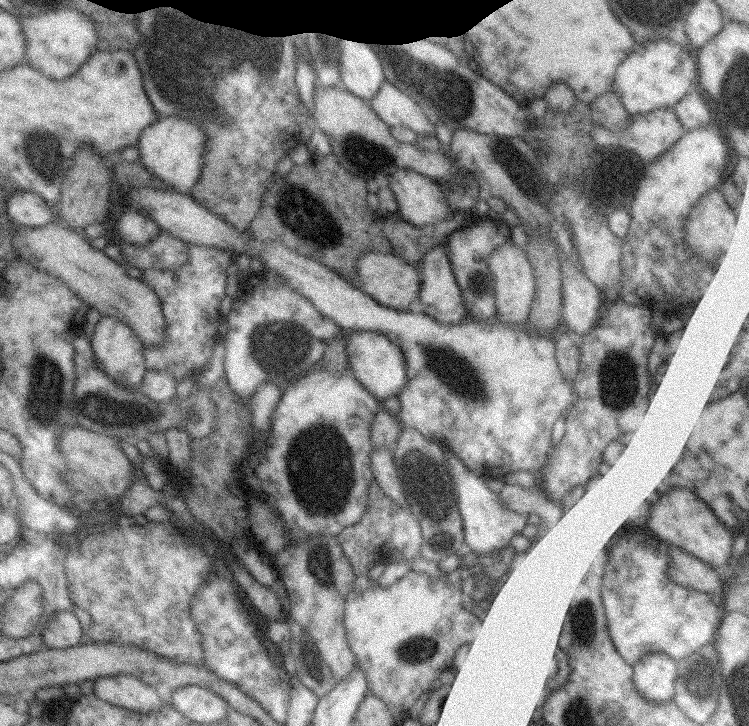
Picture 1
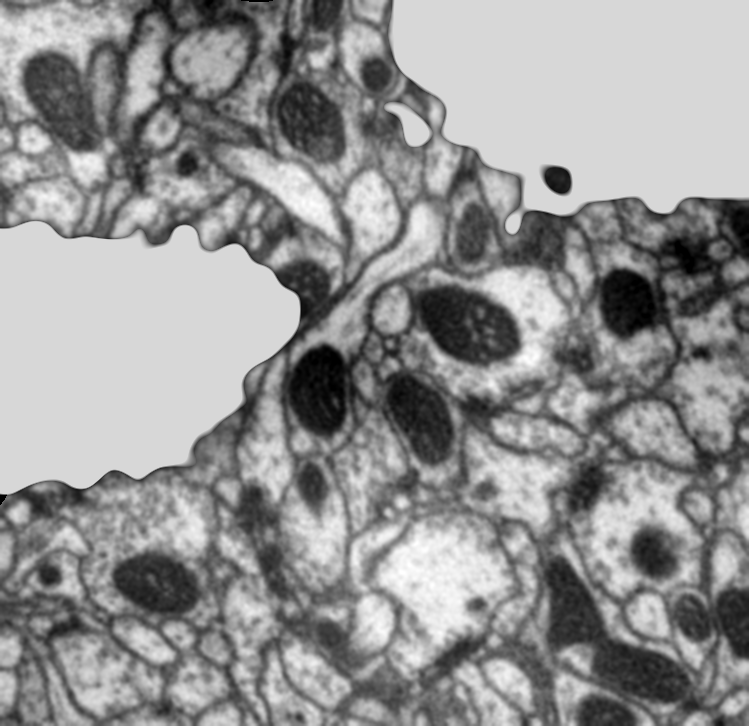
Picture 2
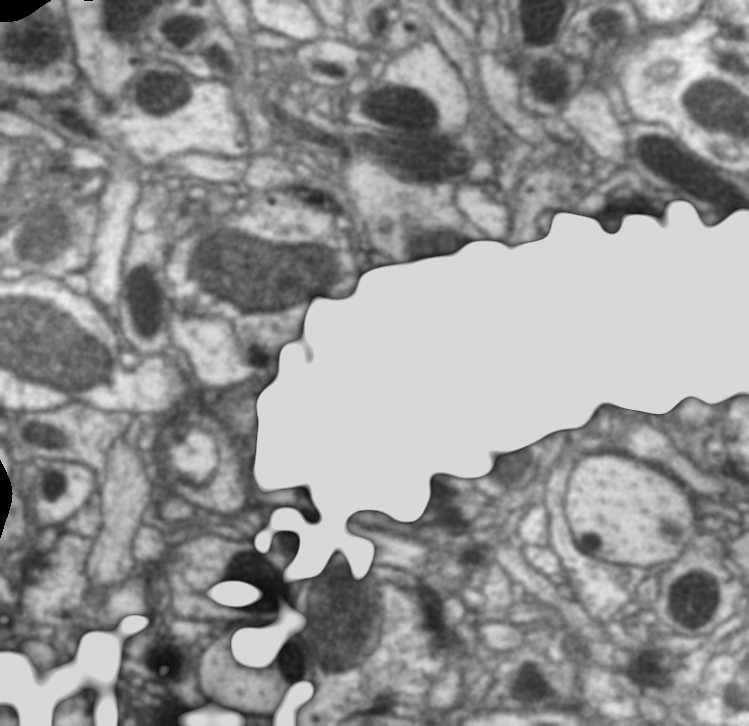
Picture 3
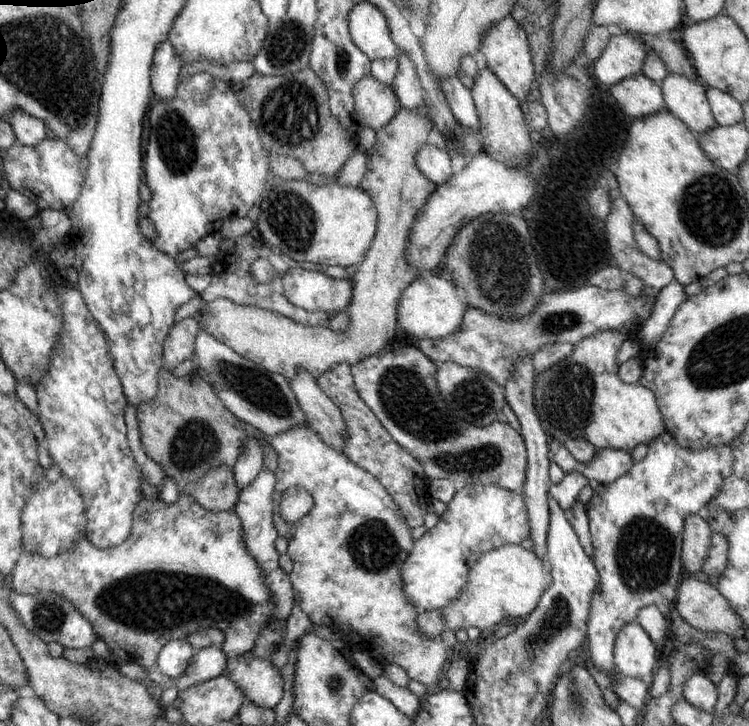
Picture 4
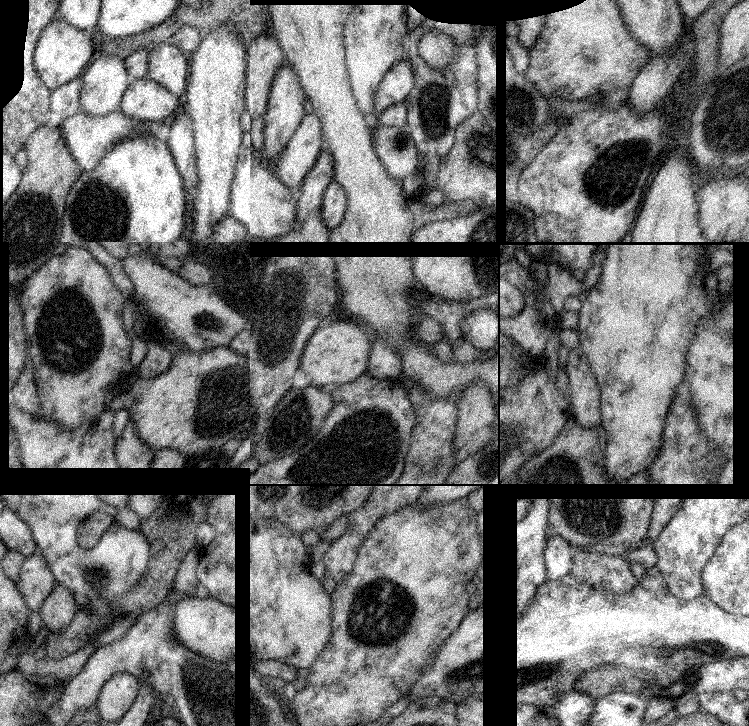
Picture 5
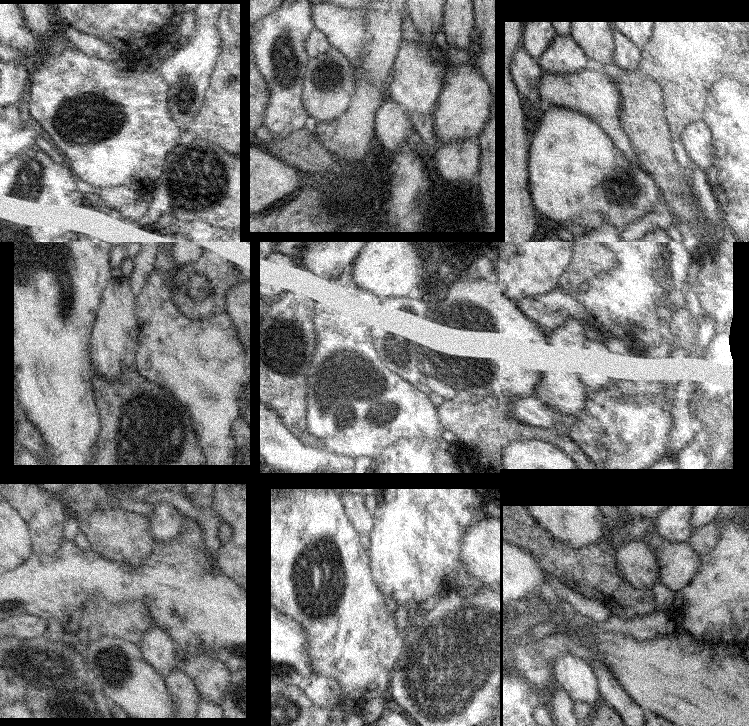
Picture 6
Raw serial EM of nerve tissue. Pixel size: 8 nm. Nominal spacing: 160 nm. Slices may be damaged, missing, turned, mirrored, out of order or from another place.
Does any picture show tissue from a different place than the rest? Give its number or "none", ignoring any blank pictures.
3

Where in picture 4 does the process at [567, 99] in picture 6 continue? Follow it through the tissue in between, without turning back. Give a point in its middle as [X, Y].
[723, 148]

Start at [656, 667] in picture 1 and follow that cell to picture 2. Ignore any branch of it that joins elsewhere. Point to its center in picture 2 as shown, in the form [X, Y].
[645, 613]

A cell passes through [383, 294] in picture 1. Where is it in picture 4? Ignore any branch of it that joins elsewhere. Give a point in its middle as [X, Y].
[333, 226]

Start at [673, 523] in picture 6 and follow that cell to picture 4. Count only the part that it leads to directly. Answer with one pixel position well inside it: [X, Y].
[734, 495]

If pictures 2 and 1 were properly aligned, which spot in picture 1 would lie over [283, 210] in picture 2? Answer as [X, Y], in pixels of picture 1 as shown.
[262, 280]

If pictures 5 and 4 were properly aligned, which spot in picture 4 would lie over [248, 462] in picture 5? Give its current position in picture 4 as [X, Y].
[523, 452]

